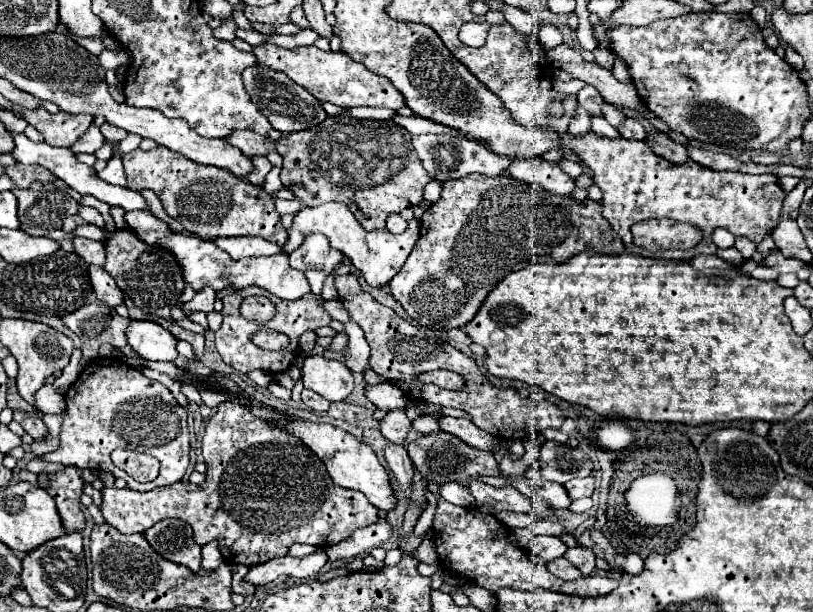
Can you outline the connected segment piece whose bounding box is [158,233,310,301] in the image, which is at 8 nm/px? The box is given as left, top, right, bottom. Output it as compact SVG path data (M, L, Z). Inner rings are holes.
M176 233L170 239L158 241L158 247L168 249L174 253L174 257L178 257L180 265L184 267L184 281L190 283L196 291L200 291L206 285L210 285L214 291L222 291L228 285L234 285L236 289L242 289L246 285L258 285L258 287L264 287L266 291L274 293L276 297L288 299L288 301L300 299L302 295L310 293L310 285L308 285L304 273L298 269L292 269L288 263L288 255L284 255L284 253L270 255L270 257L252 257L252 259L234 261L230 255L226 255L214 243L202 241L196 237L184 237L180 233Z

